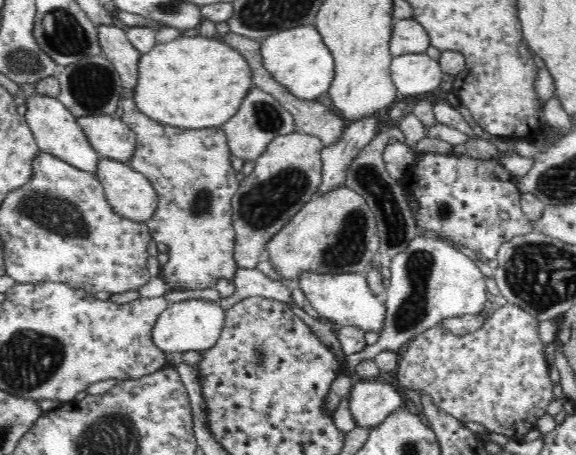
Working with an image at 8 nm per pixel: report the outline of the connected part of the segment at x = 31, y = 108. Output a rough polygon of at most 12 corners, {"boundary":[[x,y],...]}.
{"boundary":[[35,91],[24,119],[41,152],[94,174],[99,157],[76,118]]}

